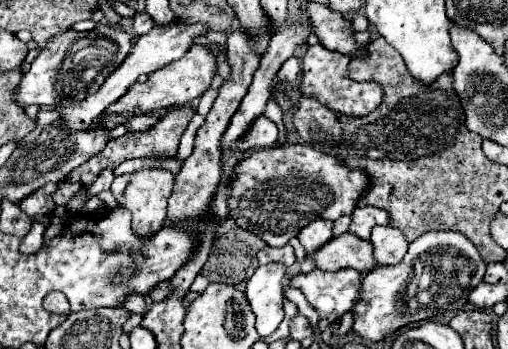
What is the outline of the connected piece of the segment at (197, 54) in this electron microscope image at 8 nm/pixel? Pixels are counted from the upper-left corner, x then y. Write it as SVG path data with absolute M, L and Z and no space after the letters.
M193 45L179 61L169 63L169 65L165 65L163 69L157 69L155 73L151 73L145 83L135 83L135 85L131 85L131 89L127 89L127 93L125 93L123 97L119 97L119 101L111 103L111 105L95 119L95 125L93 125L91 129L87 129L87 131L93 131L93 129L105 129L105 131L109 131L109 129L105 127L105 117L109 117L109 115L123 115L123 117L131 119L131 117L135 117L137 113L149 113L149 111L155 111L155 109L165 109L165 107L173 107L173 105L183 105L183 103L187 103L187 101L193 101L193 99L201 97L201 95L205 93L205 89L211 87L211 77L213 77L213 73L217 71L217 55L219 55L217 45L211 45L211 47Z

